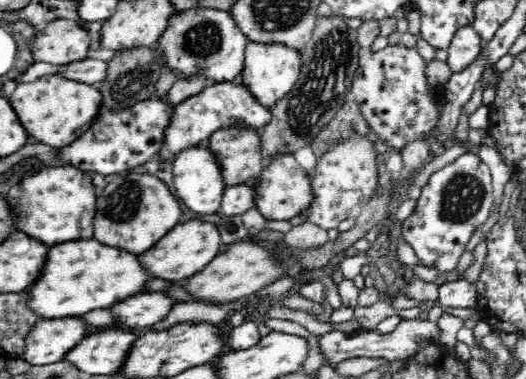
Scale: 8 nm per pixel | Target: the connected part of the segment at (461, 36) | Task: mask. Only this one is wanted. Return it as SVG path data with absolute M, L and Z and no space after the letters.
M473 27L459 29L449 43L446 63L452 73L461 73L477 59L483 49L481 38L477 36Z

